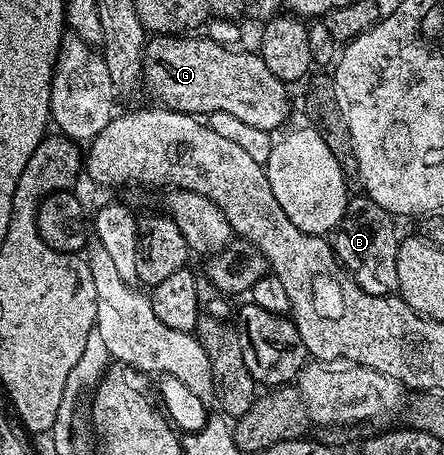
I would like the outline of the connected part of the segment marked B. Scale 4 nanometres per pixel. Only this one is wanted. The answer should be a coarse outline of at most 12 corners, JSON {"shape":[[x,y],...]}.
{"shape":[[355,194],[335,257],[374,296],[393,296],[396,217]]}

